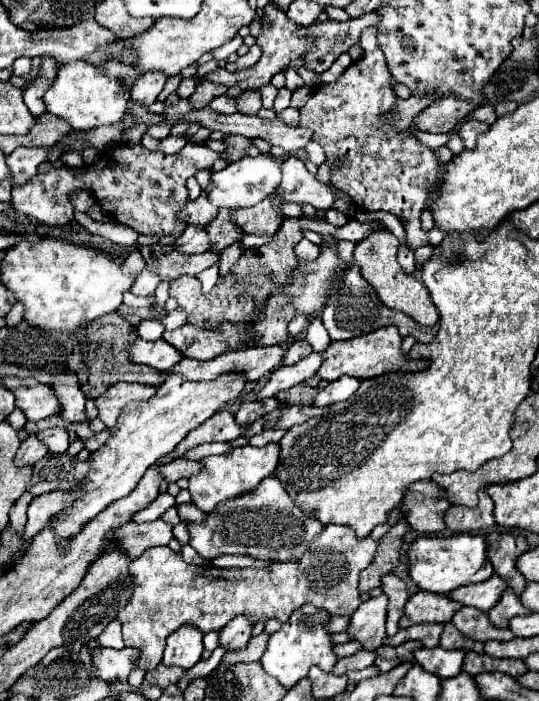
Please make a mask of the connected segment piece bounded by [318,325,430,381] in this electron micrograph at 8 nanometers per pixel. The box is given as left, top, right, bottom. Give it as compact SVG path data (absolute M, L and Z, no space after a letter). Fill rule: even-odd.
M382 327L376 329L374 333L366 333L360 337L352 337L346 341L334 341L326 349L326 359L322 367L318 369L318 375L326 381L336 381L342 375L352 375L358 379L368 379L368 377L378 377L384 373L392 371L422 371L430 367L428 359L416 359L410 361L404 351L402 351L402 335L398 333L398 327Z

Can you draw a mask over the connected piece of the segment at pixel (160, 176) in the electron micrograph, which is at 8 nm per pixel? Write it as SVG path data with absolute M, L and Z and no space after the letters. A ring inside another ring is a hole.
M110 145L98 151L98 161L82 167L54 167L50 161L38 165L36 177L28 183L12 185L12 207L18 213L38 219L46 225L66 225L74 219L74 205L70 203L70 195L74 191L86 189L94 193L100 207L114 215L114 219L122 225L136 229L142 235L182 235L186 229L186 221L178 219L178 213L188 203L186 179L196 175L200 169L212 167L212 163L220 155L212 151L208 145L192 145L186 147L178 155L164 155L148 151L142 145Z

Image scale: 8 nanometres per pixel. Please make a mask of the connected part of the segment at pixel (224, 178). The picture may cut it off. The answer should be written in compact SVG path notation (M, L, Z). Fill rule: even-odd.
M258 155L258 157L244 157L240 161L230 163L222 171L212 173L210 189L208 189L208 199L216 207L226 207L226 209L242 209L242 207L252 207L266 199L270 193L274 193L280 185L282 177L282 163L278 163L272 155Z

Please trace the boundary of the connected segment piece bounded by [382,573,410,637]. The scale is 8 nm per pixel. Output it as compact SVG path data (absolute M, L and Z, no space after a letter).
M394 573L382 577L382 589L384 589L386 595L390 595L386 633L388 633L388 637L394 637L398 633L398 629L400 629L398 623L400 623L400 617L404 613L404 605L410 599L410 593L406 589L406 583L400 577L396 577Z

